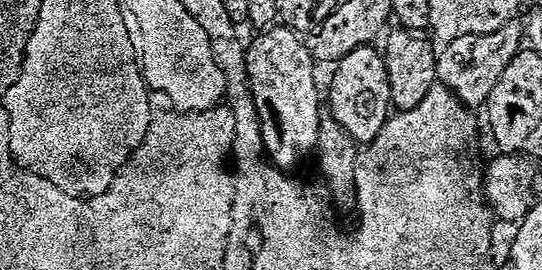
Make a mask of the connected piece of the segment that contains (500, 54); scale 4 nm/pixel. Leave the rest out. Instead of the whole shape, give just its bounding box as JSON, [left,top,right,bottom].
[436,18,524,108]

